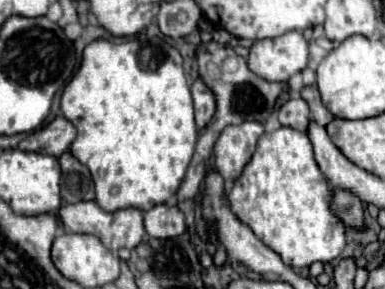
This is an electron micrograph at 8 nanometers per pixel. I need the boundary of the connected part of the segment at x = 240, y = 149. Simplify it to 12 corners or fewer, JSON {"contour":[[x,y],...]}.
{"contour":[[261,122],[227,126],[213,146],[227,182],[241,174],[261,134]]}

